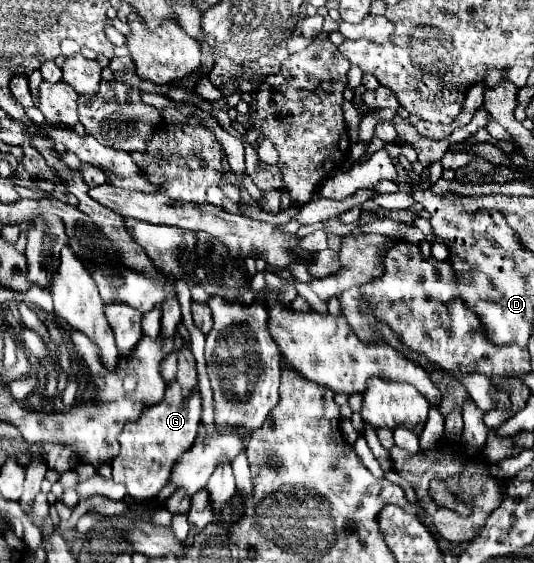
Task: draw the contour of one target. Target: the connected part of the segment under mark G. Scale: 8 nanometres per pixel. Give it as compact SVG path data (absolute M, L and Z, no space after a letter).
M171 381L165 389L165 401L161 401L161 405L153 405L153 409L143 409L137 421L125 423L123 433L119 435L121 451L111 461L113 481L125 485L127 495L135 501L153 499L167 485L173 461L177 461L183 451L193 447L199 431L199 419L201 395L195 393L189 399L183 399L179 385Z

